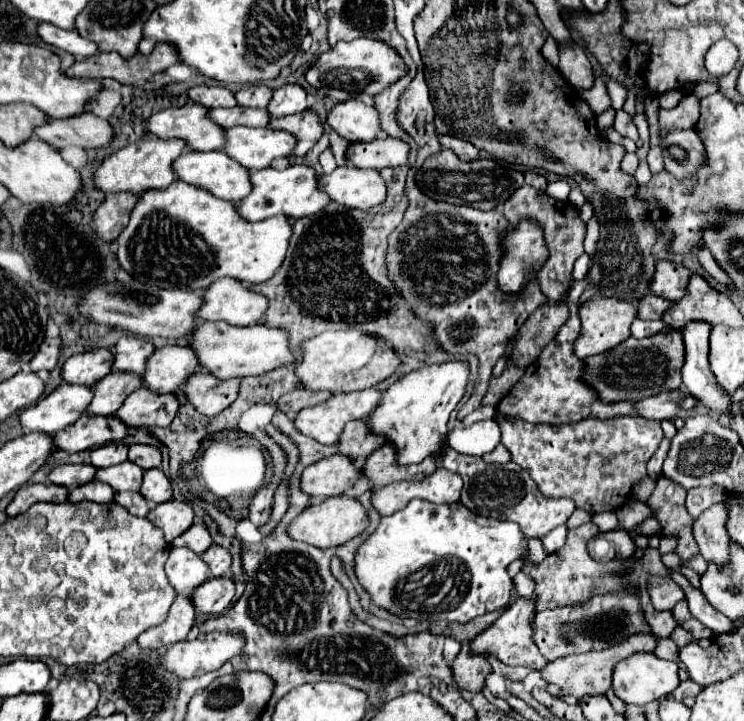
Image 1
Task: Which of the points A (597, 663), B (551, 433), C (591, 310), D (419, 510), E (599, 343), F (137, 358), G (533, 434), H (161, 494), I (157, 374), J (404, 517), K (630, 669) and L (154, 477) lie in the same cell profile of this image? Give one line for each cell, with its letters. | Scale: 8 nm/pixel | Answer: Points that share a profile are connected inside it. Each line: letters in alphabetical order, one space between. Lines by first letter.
A
B G
C E
D J
F
H L
I
K

